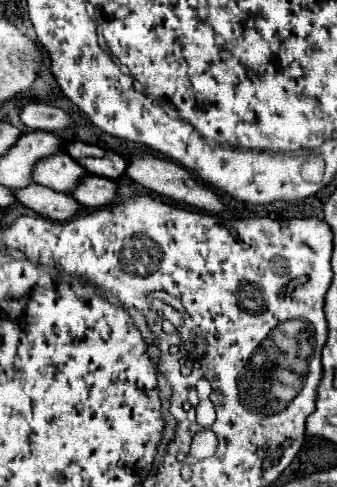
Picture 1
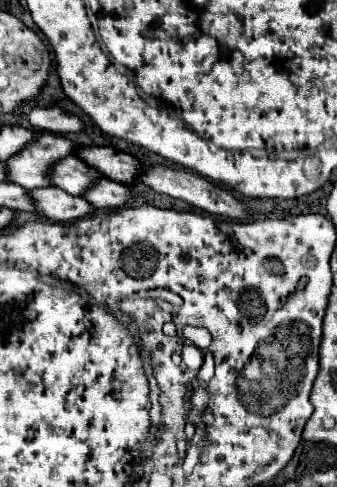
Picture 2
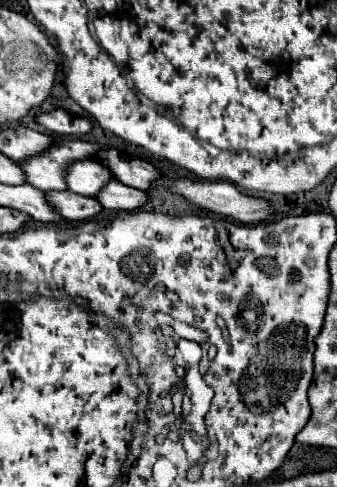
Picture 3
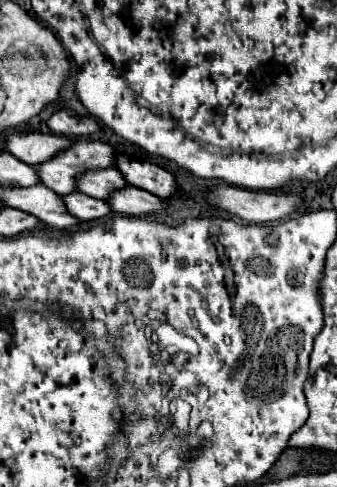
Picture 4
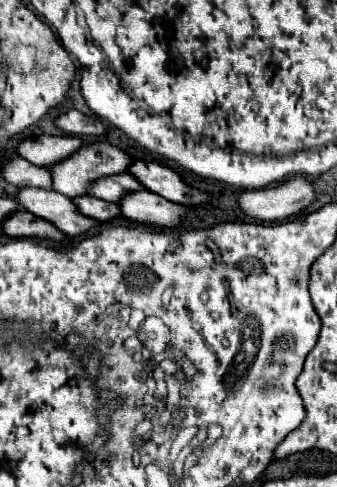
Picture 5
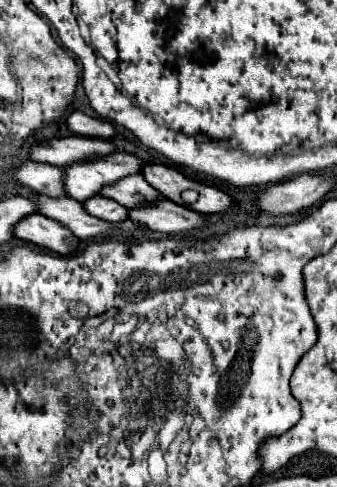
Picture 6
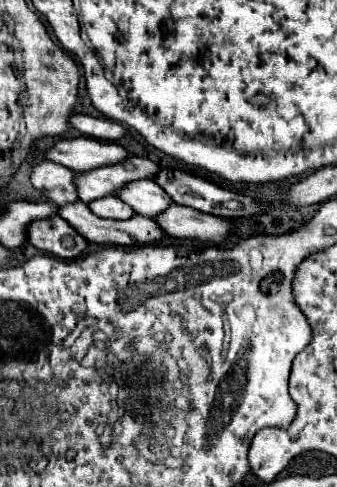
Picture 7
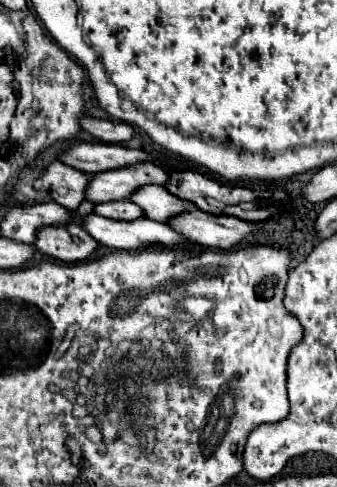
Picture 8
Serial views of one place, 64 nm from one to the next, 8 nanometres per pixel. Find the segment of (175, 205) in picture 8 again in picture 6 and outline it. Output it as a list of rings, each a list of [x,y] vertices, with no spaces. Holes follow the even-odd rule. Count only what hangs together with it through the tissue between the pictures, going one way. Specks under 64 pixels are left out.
[[[128,176],[128,180],[120,180],[120,184],[104,188],[104,192],[100,194],[120,202],[126,208],[142,208],[146,204],[156,204],[164,198],[156,188],[150,188],[150,184],[142,176]]]

